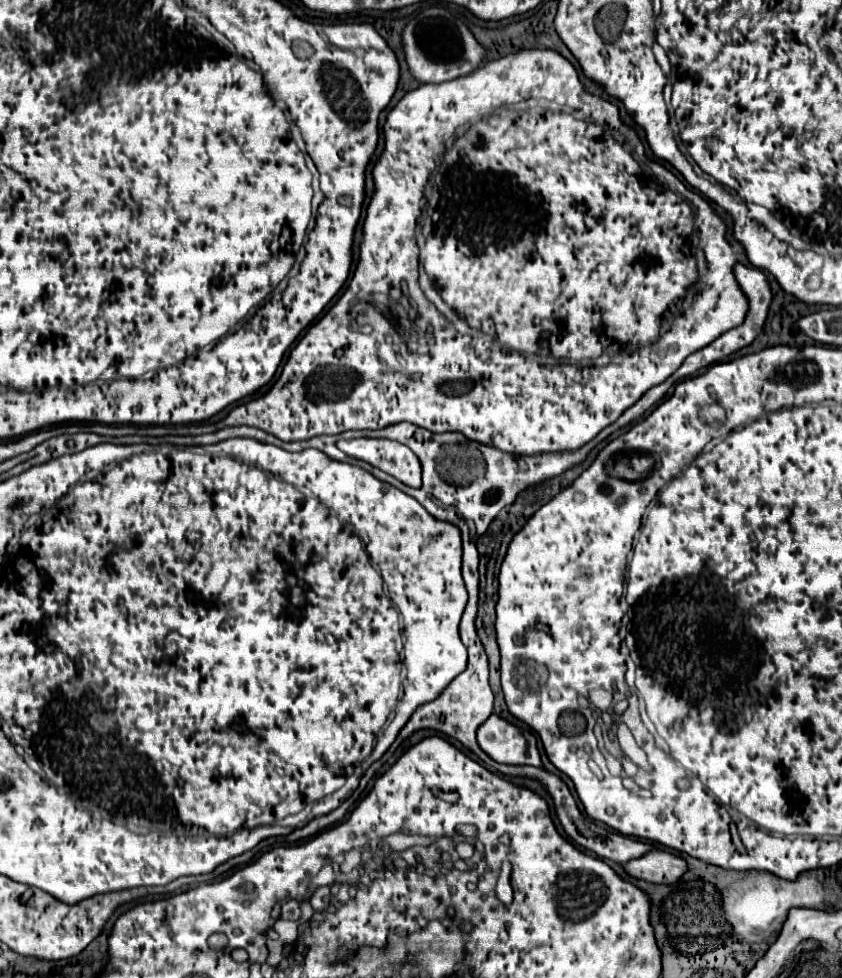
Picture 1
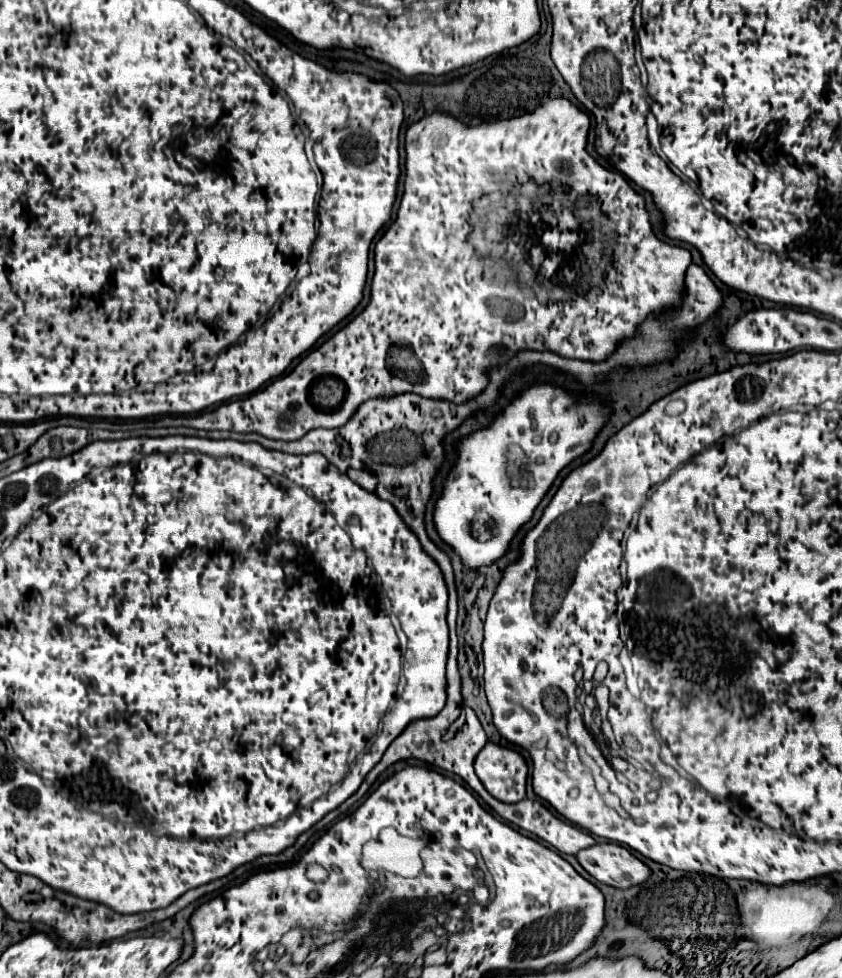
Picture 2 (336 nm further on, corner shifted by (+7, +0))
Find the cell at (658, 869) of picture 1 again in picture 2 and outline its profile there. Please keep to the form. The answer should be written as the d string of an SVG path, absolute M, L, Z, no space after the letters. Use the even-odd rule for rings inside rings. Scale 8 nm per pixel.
M601 842L577 854L579 864L597 880L613 888L631 888L651 876L651 868L615 842Z

